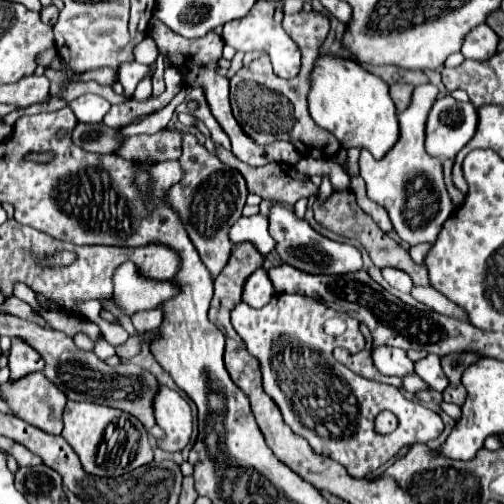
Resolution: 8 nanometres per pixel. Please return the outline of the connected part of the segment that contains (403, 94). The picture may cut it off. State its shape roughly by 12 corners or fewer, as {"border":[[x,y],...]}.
{"border":[[408,83],[390,85],[398,111],[410,105],[412,89]]}

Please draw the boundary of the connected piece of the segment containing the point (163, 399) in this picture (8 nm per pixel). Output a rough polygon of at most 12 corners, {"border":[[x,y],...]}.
{"border":[[162,385],[154,417],[164,431],[156,447],[182,451],[192,435],[186,399]]}

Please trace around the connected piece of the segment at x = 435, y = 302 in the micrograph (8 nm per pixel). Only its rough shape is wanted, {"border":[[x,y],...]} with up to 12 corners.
{"border":[[414,287],[412,297],[436,313],[468,321],[466,311],[434,287]]}

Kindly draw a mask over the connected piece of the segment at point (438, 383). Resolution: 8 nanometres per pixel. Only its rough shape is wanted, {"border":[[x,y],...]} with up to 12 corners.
{"border":[[438,355],[414,363],[416,373],[434,389],[444,391],[448,379]]}

